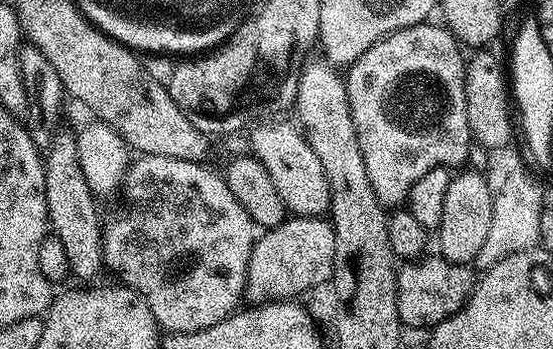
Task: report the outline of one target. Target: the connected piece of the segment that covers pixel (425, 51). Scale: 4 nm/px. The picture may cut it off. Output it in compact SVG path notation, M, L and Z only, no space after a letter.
M423 22L385 36L376 42L376 46L364 50L364 54L349 65L344 76L352 122L356 126L360 154L364 156L364 170L368 170L368 182L372 182L372 190L376 190L376 198L384 206L405 205L412 186L424 178L424 174L443 166L457 169L470 158L472 137L468 126L468 106L464 102L466 60L450 29L434 23Z

